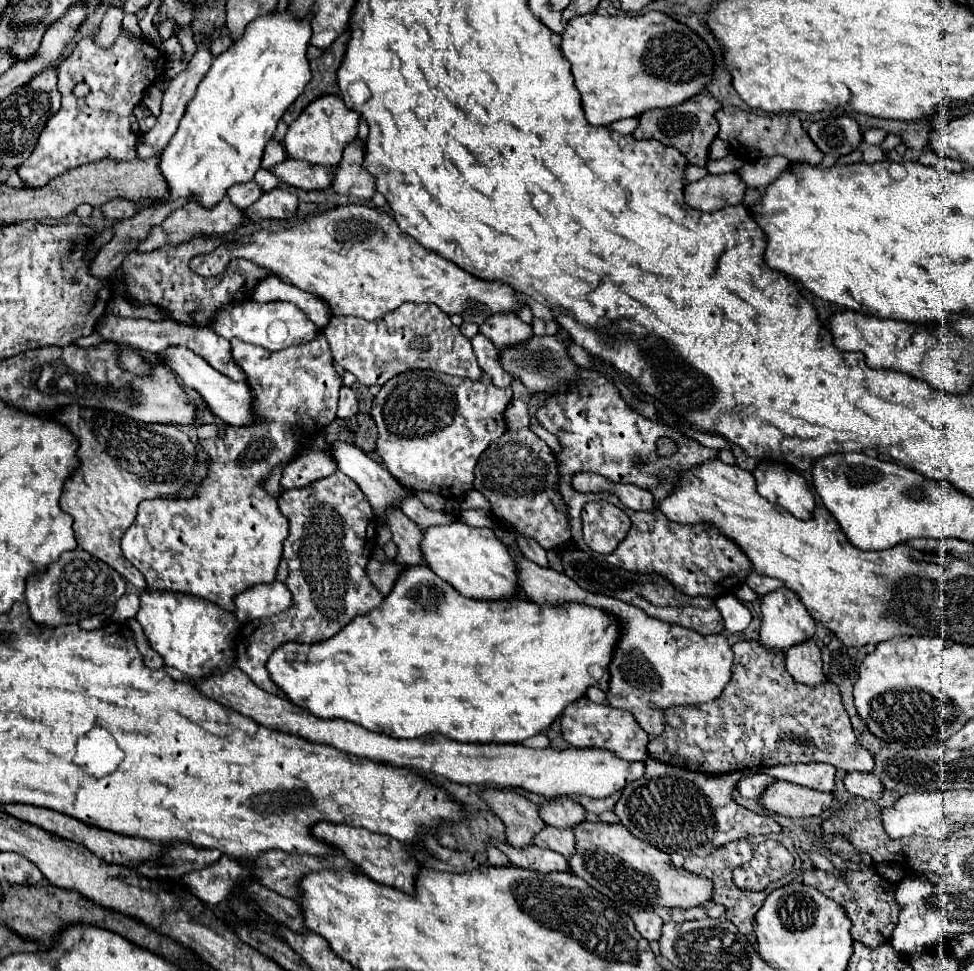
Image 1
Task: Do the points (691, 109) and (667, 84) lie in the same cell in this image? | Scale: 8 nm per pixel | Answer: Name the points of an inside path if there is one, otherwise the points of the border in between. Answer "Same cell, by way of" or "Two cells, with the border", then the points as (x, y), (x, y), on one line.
Two cells, with the border (638, 117), (643, 112), (647, 112), (647, 110), (683, 104), (685, 100), (690, 100), (695, 94), (705, 90)

